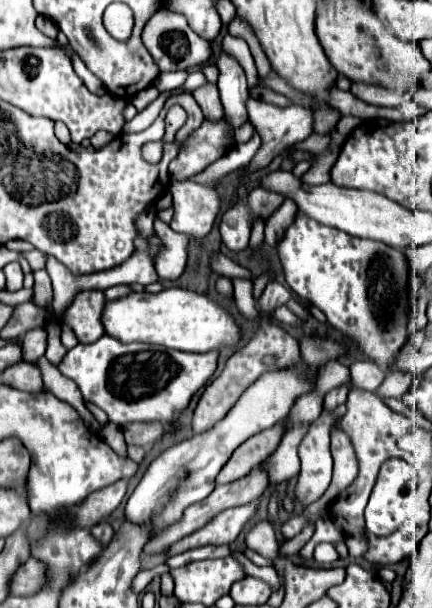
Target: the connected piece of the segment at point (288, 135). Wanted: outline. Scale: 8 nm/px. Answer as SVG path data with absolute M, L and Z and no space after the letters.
M249 99L247 101L247 113L249 113L249 121L253 123L255 131L259 133L259 137L263 139L261 149L257 151L257 155L253 157L253 161L249 163L249 171L257 171L263 169L271 163L271 159L279 153L283 153L285 149L289 149L291 145L305 141L309 135L313 135L315 131L315 115L301 107L301 105L289 105L289 107L277 107L271 103L265 103L261 99Z

